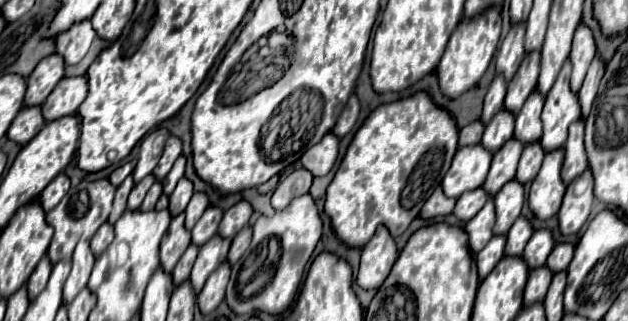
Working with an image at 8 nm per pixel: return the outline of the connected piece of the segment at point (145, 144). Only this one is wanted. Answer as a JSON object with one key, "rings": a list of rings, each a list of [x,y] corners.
{"rings":[[[157,129],[157,131],[149,133],[149,135],[141,141],[139,161],[137,161],[137,167],[135,167],[135,171],[133,171],[135,183],[139,183],[143,177],[147,177],[147,175],[155,169],[161,153],[163,153],[163,147],[165,147],[167,137],[169,137],[169,131],[167,131],[167,129]]]}

